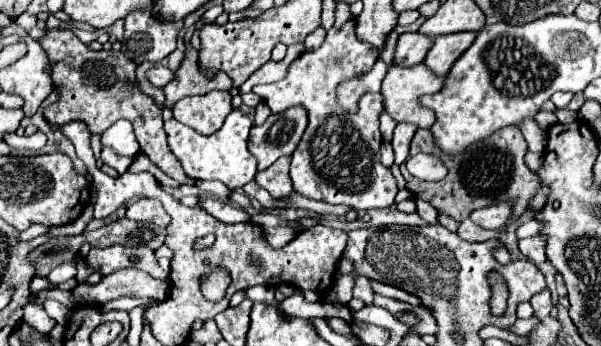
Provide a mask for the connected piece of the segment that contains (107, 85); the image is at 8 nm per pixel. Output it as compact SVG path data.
M66 29L48 31L40 45L50 59L54 85L56 89L60 89L60 101L44 111L44 117L50 123L66 125L70 121L82 121L90 133L104 133L118 119L128 119L134 125L140 149L154 165L158 165L178 183L196 183L194 179L188 179L188 175L184 175L180 163L176 163L176 157L172 155L172 151L168 151L162 127L162 111L154 105L152 99L138 91L136 83L128 83L128 75L136 75L136 63L132 59L122 55L122 51L92 51L72 31Z

